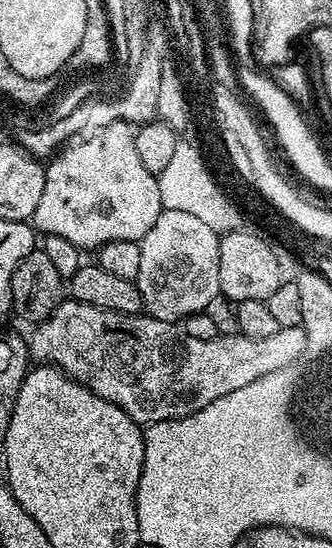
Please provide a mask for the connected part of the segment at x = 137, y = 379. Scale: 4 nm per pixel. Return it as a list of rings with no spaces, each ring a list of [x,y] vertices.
[[[70,298],[64,299],[63,303],[57,306],[57,310],[53,310],[53,314],[49,314],[49,318],[38,321],[34,328],[35,333],[29,336],[30,359],[32,361],[43,366],[58,368],[59,371],[64,372],[72,380],[76,380],[78,384],[86,386],[93,394],[105,398],[105,402],[113,402],[117,406],[121,406],[121,410],[125,410],[125,414],[129,414],[129,418],[133,418],[141,426],[165,422],[166,420],[176,420],[182,416],[193,414],[197,410],[209,406],[209,402],[217,402],[217,398],[222,398],[225,394],[233,394],[233,390],[241,390],[241,386],[249,386],[249,382],[257,382],[257,378],[263,378],[265,374],[290,369],[290,364],[297,363],[299,359],[304,358],[306,353],[306,334],[302,324],[279,328],[277,334],[273,334],[269,338],[245,338],[236,334],[233,336],[217,335],[208,340],[202,340],[201,338],[189,338],[189,334],[185,334],[178,323],[169,320],[158,320],[146,314],[134,316],[133,314],[121,314],[113,310],[101,310],[92,304],[77,302]]]

